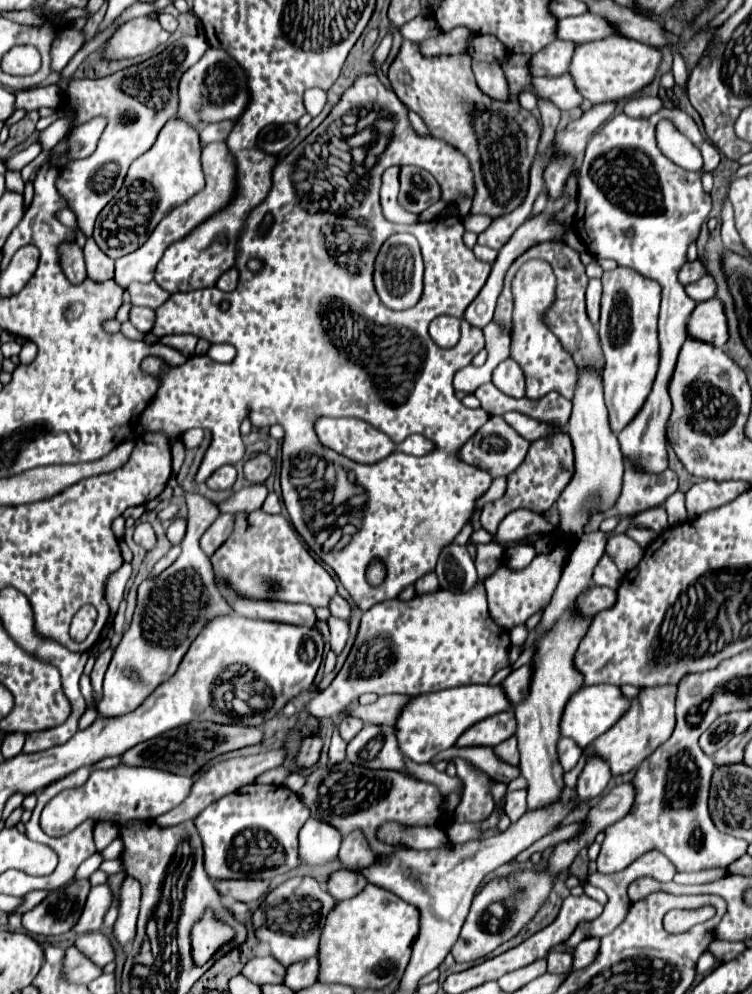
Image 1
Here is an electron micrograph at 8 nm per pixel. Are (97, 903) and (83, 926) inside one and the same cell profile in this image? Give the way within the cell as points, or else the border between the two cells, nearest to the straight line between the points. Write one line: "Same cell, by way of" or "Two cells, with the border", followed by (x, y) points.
Same cell, by way of (89, 915)

